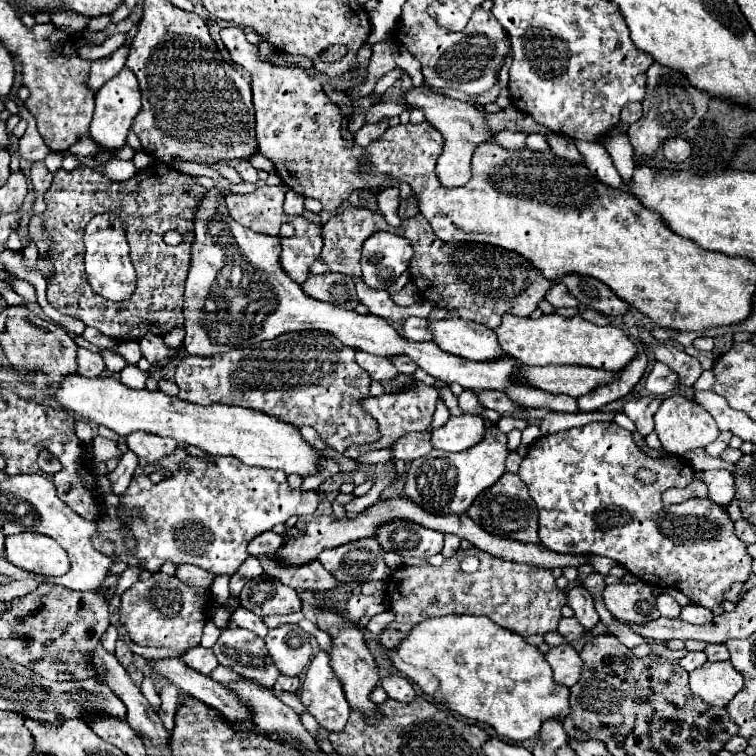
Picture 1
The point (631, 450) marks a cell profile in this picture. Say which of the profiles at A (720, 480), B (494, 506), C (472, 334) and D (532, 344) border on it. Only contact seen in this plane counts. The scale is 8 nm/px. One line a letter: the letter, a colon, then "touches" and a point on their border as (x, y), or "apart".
A: touches (714, 502)
B: touches (535, 505)
C: apart
D: apart

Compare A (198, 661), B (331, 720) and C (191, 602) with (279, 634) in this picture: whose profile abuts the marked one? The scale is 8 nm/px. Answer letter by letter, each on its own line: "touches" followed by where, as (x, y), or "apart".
A: apart
B: touches (306, 667)
C: apart

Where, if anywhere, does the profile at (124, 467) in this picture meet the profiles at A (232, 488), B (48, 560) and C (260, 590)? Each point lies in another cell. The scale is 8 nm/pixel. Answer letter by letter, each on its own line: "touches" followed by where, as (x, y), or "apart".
A: touches (128, 487)
B: apart
C: apart

